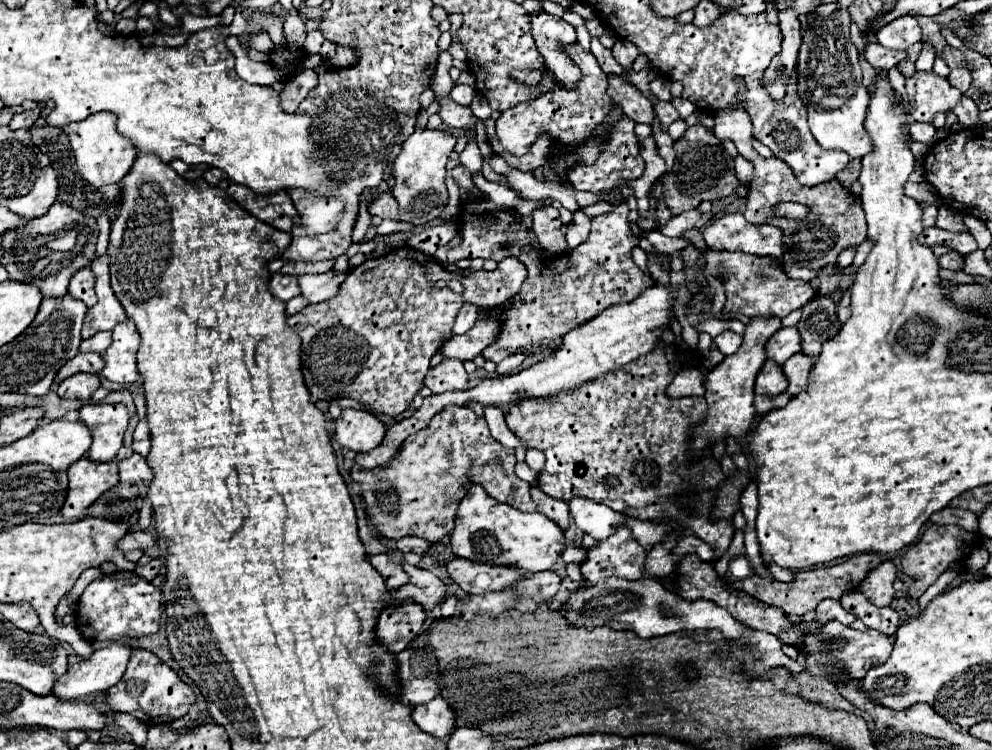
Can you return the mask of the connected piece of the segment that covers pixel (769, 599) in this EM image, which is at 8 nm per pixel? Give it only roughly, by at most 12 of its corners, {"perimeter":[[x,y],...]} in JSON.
{"perimeter":[[882,556],[798,570],[794,582],[732,580],[786,616],[856,588]]}

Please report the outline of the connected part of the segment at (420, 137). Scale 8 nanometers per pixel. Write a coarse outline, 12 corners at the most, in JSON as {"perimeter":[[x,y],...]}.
{"perimeter":[[416,128],[394,160],[400,220],[428,224],[448,202],[456,136]]}

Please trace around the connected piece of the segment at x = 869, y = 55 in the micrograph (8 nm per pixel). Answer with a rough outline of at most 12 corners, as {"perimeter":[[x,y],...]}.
{"perimeter":[[868,42],[864,58],[874,68],[890,70],[906,50],[890,50],[878,42]]}

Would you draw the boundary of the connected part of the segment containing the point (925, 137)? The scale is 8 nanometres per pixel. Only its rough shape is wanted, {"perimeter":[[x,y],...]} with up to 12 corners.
{"perimeter":[[910,124],[910,135],[916,141],[928,144],[936,129],[932,124]]}

